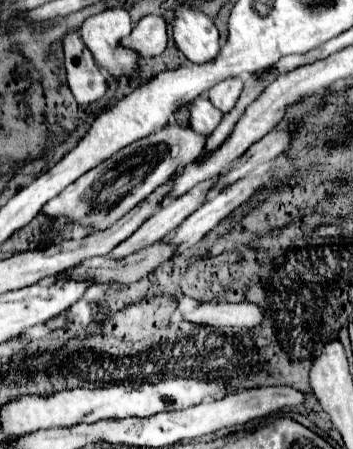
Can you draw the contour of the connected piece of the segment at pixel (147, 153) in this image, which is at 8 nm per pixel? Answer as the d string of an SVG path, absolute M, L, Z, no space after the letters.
M169 124L165 130L149 134L147 138L125 146L123 150L101 162L101 166L95 166L93 170L85 172L61 194L49 200L41 212L49 218L63 216L69 222L81 224L87 232L105 230L121 216L125 216L133 206L145 200L157 186L161 186L169 178L169 174L173 174L173 170L197 160L203 146L205 138L195 134L191 128Z

